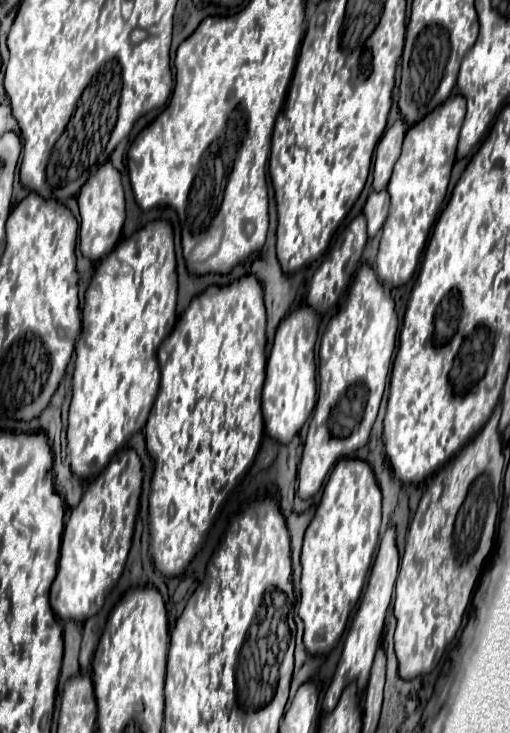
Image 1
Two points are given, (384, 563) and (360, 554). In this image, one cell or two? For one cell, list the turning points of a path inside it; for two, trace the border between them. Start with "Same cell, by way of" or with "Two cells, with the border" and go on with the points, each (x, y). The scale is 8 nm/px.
Two cells, with the border (348, 629), (360, 597), (362, 597), (368, 575), (370, 575), (370, 569), (372, 569), (374, 557), (376, 557), (376, 551), (378, 551), (381, 535)

